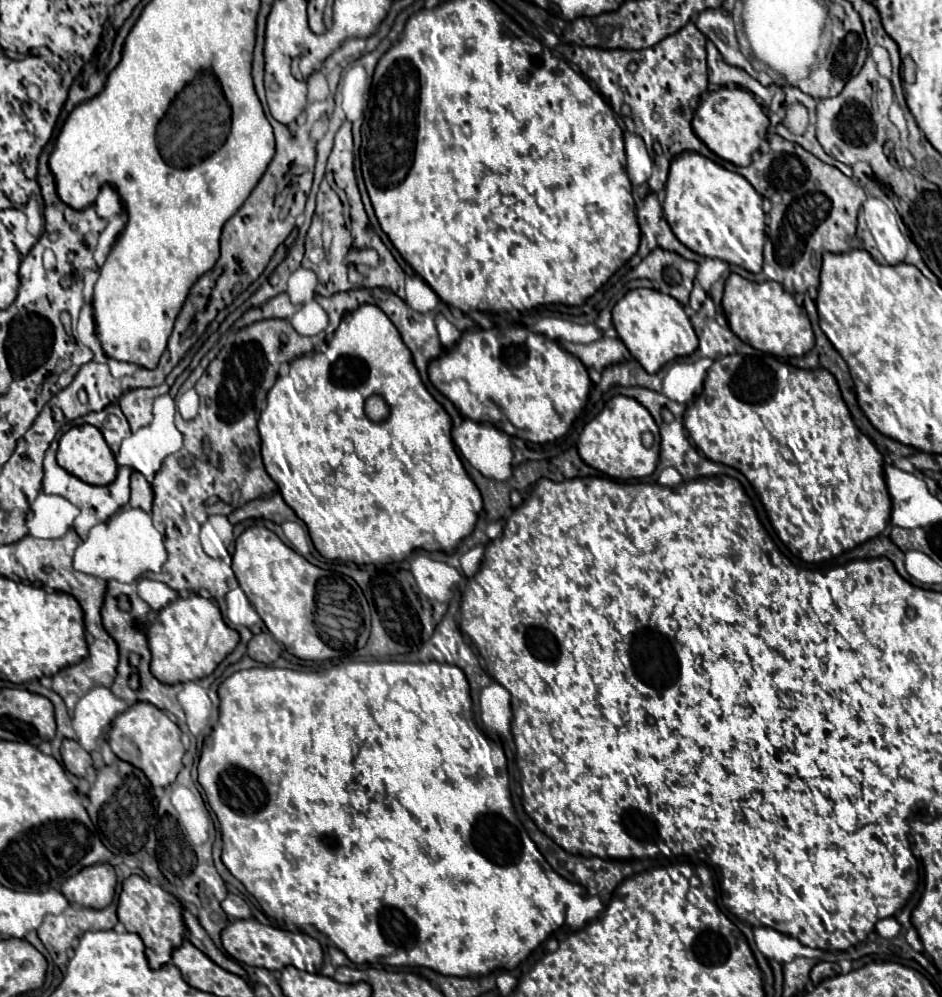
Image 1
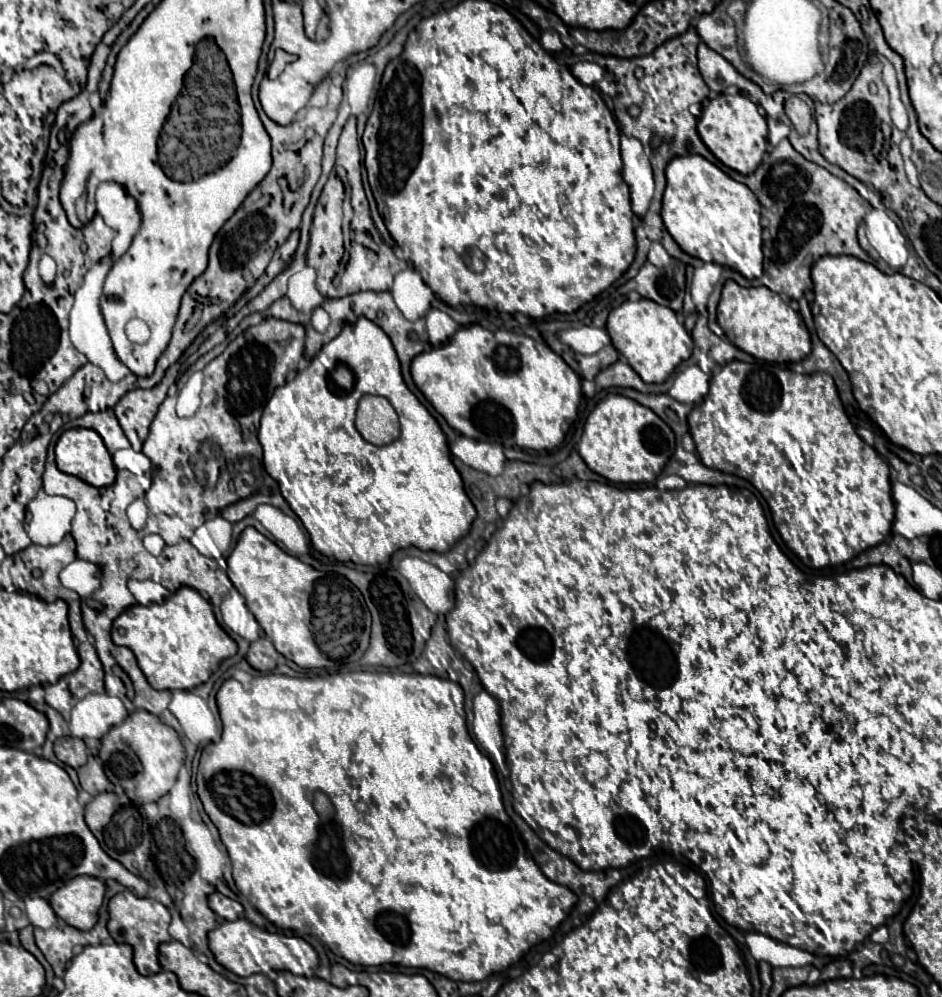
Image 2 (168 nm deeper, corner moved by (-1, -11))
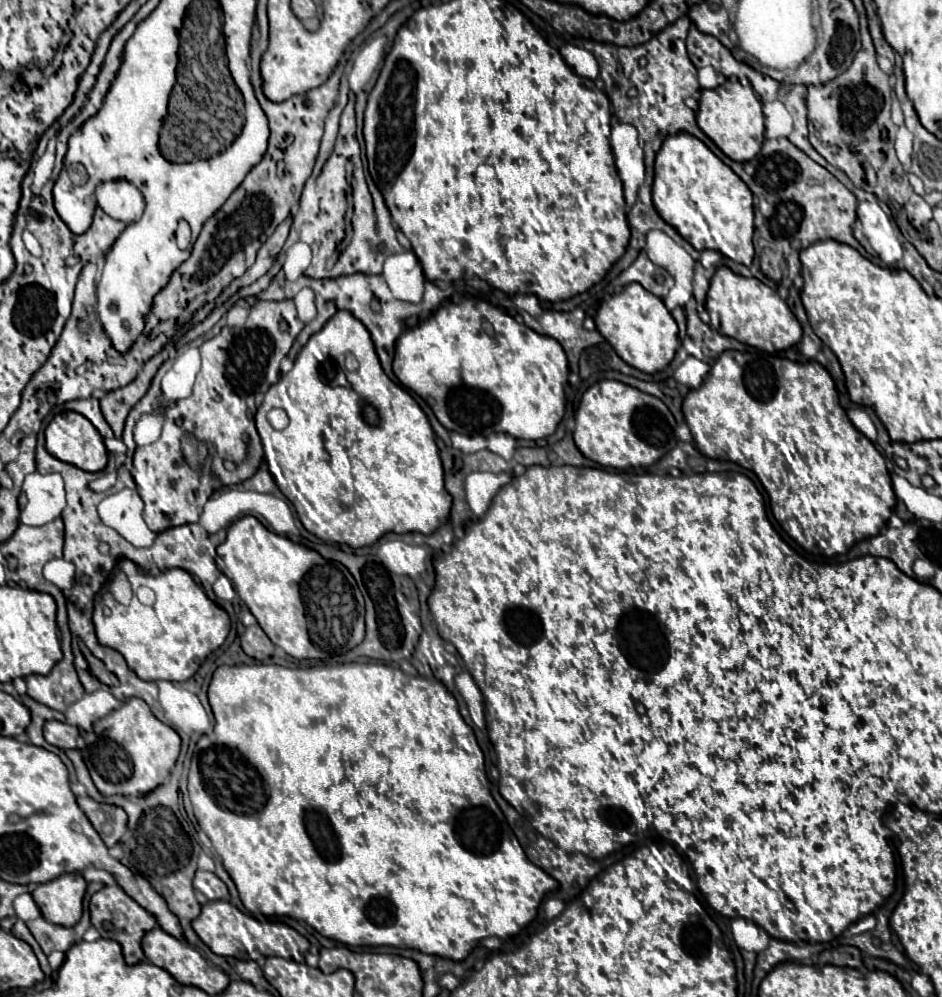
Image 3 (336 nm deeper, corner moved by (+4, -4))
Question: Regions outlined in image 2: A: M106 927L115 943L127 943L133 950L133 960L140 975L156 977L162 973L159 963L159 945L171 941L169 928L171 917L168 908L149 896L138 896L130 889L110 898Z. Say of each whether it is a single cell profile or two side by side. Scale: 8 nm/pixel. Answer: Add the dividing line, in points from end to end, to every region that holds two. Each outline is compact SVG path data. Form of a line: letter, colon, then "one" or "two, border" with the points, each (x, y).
A: one

